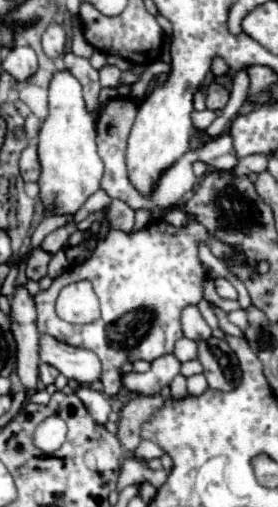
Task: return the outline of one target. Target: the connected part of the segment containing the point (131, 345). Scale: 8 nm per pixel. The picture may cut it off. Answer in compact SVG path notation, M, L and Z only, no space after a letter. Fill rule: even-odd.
M189 217L187 227L173 227L163 221L149 223L141 231L123 233L109 229L107 237L101 239L89 259L79 265L71 265L53 285L35 295L37 307L37 329L39 333L53 335L57 341L95 351L101 359L101 385L103 393L113 397L121 391L123 383L119 369L125 361L153 361L165 353L173 353L173 345L183 337L181 331L181 309L187 305L197 305L203 299L205 271L197 257L197 243L209 243L211 251L223 259L233 253L231 247L215 241L203 225ZM75 281L91 281L95 295L101 303L101 317L91 325L71 325L57 317L55 299L59 291Z

